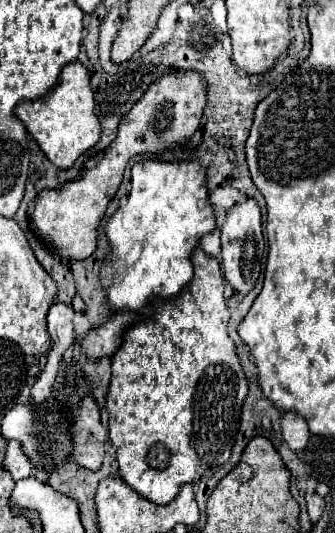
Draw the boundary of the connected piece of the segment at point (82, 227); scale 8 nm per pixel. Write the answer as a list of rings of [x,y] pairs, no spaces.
[[[171,70],[163,74],[161,80],[155,80],[145,90],[141,100],[137,100],[137,104],[133,104],[133,108],[121,118],[117,138],[109,144],[109,148],[103,152],[101,160],[93,168],[85,170],[81,178],[67,182],[61,188],[39,192],[33,212],[33,228],[37,236],[45,244],[55,248],[55,252],[63,258],[89,258],[97,248],[97,228],[101,224],[101,218],[105,216],[107,204],[113,200],[123,180],[127,162],[133,156],[145,152],[149,152],[151,156],[161,156],[171,146],[191,138],[201,124],[203,108],[207,102],[205,86],[205,78],[201,78],[201,74],[193,70]]]

